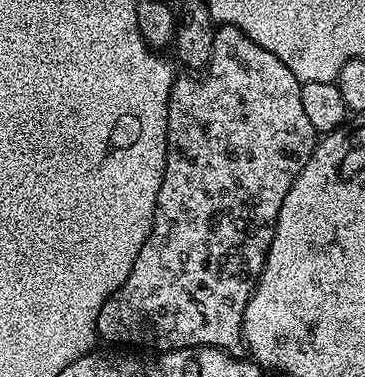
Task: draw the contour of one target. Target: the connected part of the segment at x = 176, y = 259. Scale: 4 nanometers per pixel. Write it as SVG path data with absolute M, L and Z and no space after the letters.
M220 25L215 31L213 50L201 76L176 77L171 85L169 96L169 120L167 121L167 167L161 180L161 192L157 192L155 215L151 225L151 235L141 244L141 252L137 252L137 260L133 260L133 272L105 300L97 318L95 329L98 337L107 342L124 342L127 346L144 346L147 352L166 352L180 350L190 346L215 346L218 350L239 352L244 349L243 317L245 308L255 291L259 275L263 273L263 265L267 262L267 253L275 236L275 225L279 219L281 206L289 188L297 176L311 159L317 145L317 135L313 124L309 124L309 116L305 116L305 108L301 108L301 83L273 52L261 48L241 28Z

